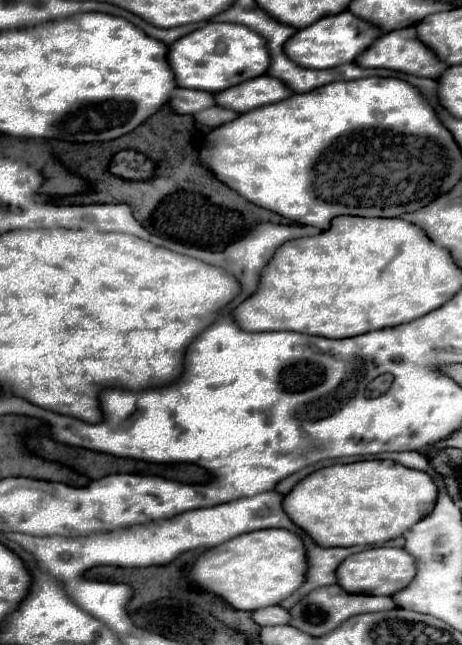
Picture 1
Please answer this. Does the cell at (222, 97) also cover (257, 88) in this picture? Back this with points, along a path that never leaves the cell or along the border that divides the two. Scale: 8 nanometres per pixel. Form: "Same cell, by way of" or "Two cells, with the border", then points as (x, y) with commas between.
Same cell, by way of (235, 91)

